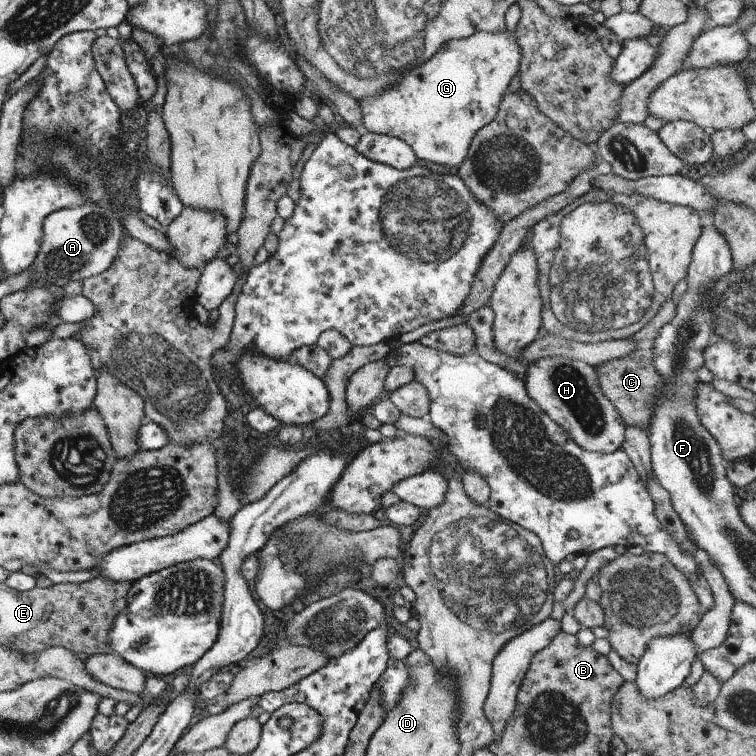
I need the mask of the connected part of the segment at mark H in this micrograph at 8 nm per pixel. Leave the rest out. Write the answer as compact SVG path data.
M563 356L542 358L526 364L524 387L527 396L561 427L573 444L599 454L615 452L624 440L624 424L616 408L603 396L593 367Z

